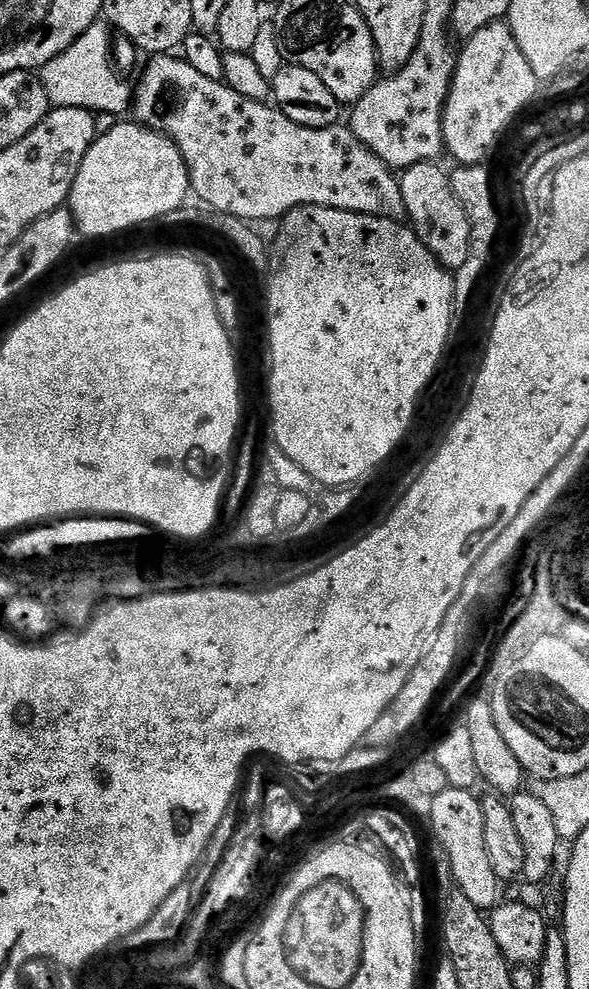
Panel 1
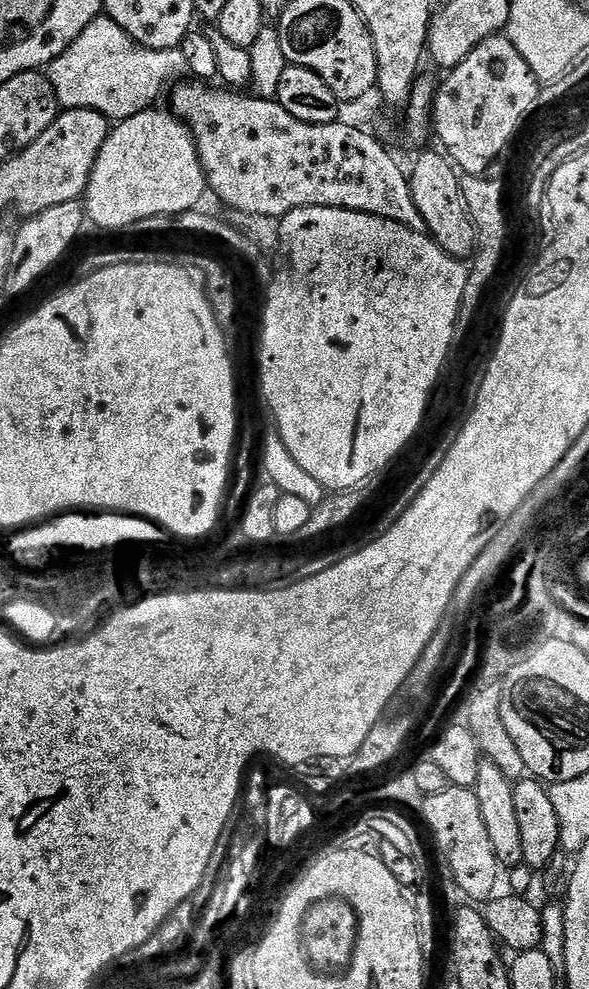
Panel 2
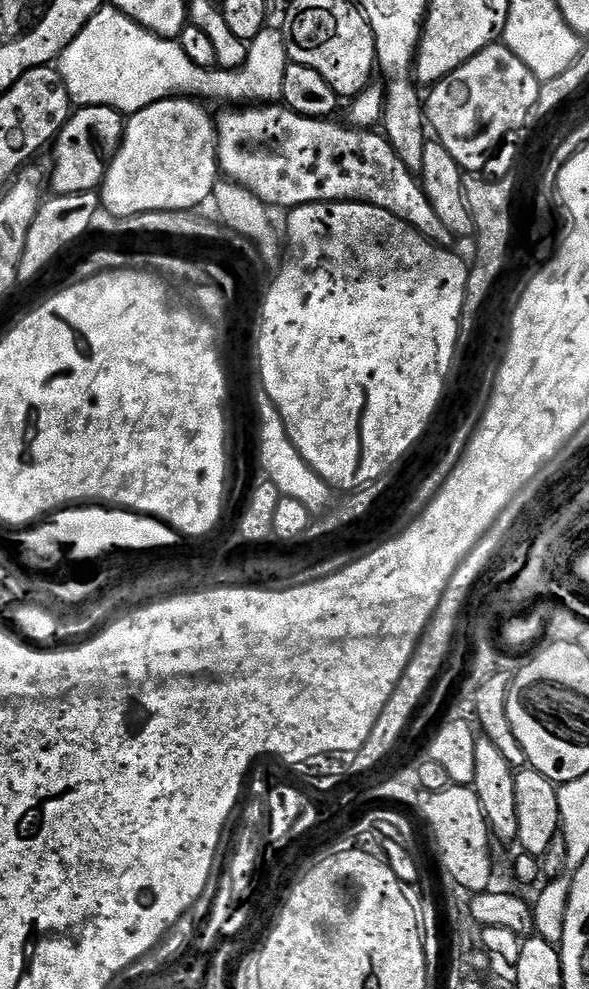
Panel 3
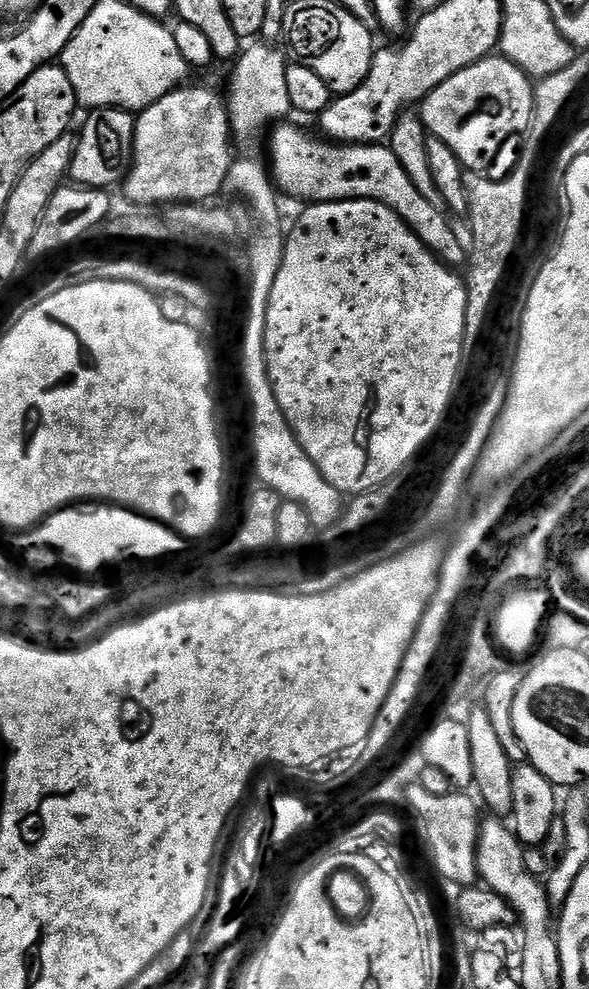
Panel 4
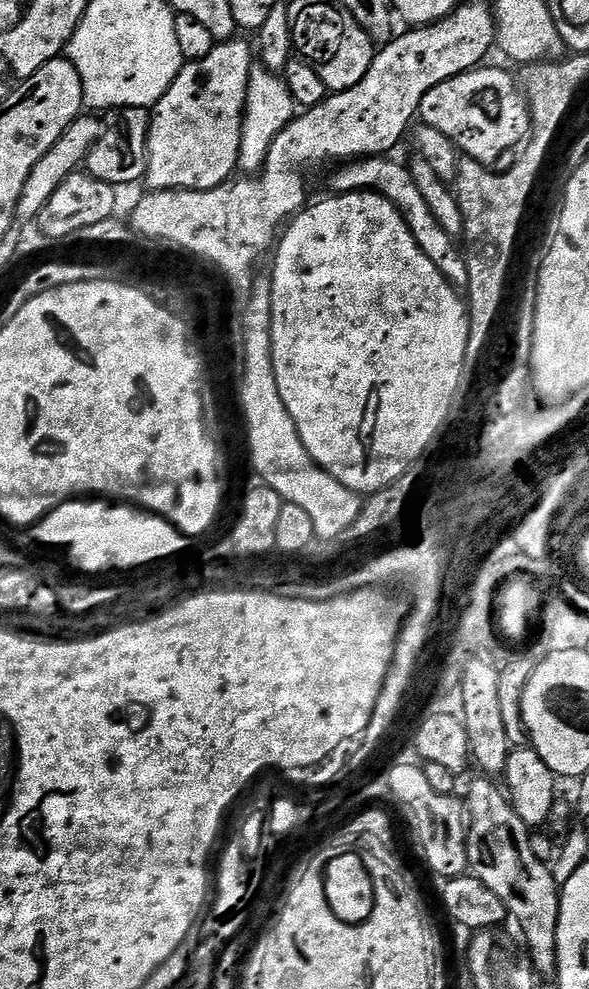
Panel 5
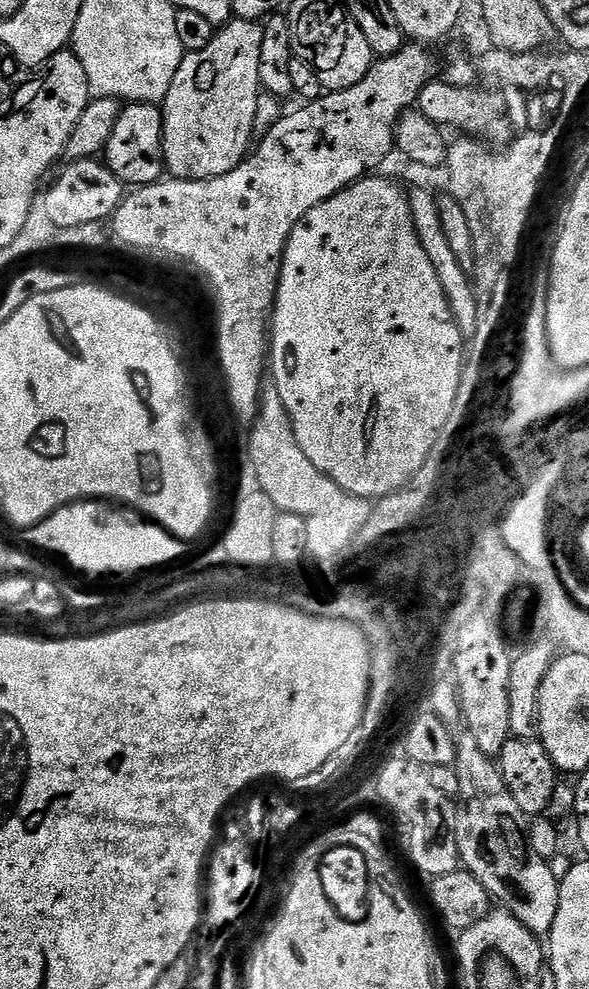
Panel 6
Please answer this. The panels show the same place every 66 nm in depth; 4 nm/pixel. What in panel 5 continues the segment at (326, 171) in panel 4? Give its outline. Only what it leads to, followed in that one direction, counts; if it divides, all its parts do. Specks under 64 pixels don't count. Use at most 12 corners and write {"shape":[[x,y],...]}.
{"shape":[[357,158],[337,168],[331,191],[375,190],[404,216],[422,254],[457,290],[465,253],[446,234],[405,165]]}

